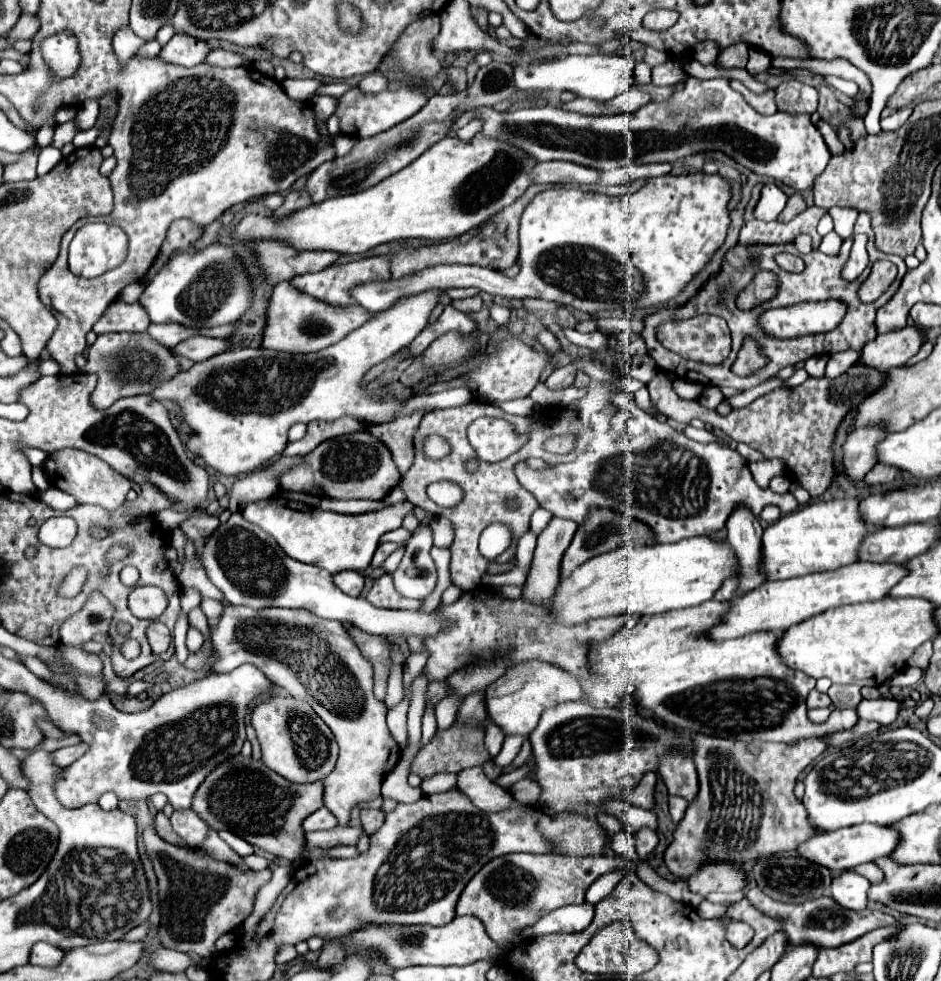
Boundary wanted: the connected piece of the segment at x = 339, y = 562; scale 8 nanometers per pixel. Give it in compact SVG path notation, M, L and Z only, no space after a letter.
M274 497L266 501L248 503L242 509L242 515L250 521L260 525L266 533L270 533L276 543L282 547L282 551L302 563L318 565L320 569L330 571L332 575L340 571L360 571L366 569L372 561L372 555L378 547L378 541L384 533L394 531L402 525L402 519L406 513L412 511L412 505L403 501L374 513L362 513L362 515L340 515L332 511L320 511L308 503L302 501L290 501L284 497Z

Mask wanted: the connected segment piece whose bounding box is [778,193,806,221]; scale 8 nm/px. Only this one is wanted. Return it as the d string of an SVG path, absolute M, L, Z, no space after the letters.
M792 195L790 197L790 201L788 201L788 205L784 207L784 211L780 213L780 217L778 217L778 221L790 221L790 219L794 219L798 213L802 213L806 209L806 201L802 199L802 195Z

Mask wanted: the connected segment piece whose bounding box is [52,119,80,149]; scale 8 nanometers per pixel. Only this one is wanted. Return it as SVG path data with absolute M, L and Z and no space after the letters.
M72 119L72 121L64 123L64 125L58 125L56 131L54 131L52 145L58 147L58 149L62 149L66 143L72 143L72 139L74 139L74 135L76 135L78 131L80 131L80 129L78 129L78 125L76 125L76 119Z

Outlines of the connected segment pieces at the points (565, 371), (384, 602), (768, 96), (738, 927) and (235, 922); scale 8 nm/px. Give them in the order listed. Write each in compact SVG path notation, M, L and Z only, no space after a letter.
M570 363L566 367L560 367L556 369L546 381L548 381L548 389L566 389L566 387L572 387L574 383L574 377L576 377L576 371L578 371L578 363Z
M386 573L382 577L378 577L370 591L366 593L366 599L374 605L374 607L384 607L384 609L418 609L420 607L420 601L416 599L408 599L408 597L402 597L396 589L394 589L394 583L392 583L392 575Z
M730 79L730 87L734 87L738 93L742 93L744 99L746 99L746 103L750 103L750 107L752 107L754 111L758 111L758 113L762 113L762 115L772 115L772 113L776 113L774 89L770 89L770 91L762 95L752 95L747 88L744 89L744 85L742 85L740 81L734 81L734 79Z
M742 921L728 923L728 927L726 927L726 937L734 947L744 947L752 939L752 935L754 935L754 931Z
M146 827L142 831L142 841L158 879L162 915L158 927L160 943L182 953L194 951L200 957L212 957L216 951L214 941L242 925L244 919L252 913L256 893L272 879L272 871L242 871L230 863L214 859L204 849L166 843L158 837L154 827Z

